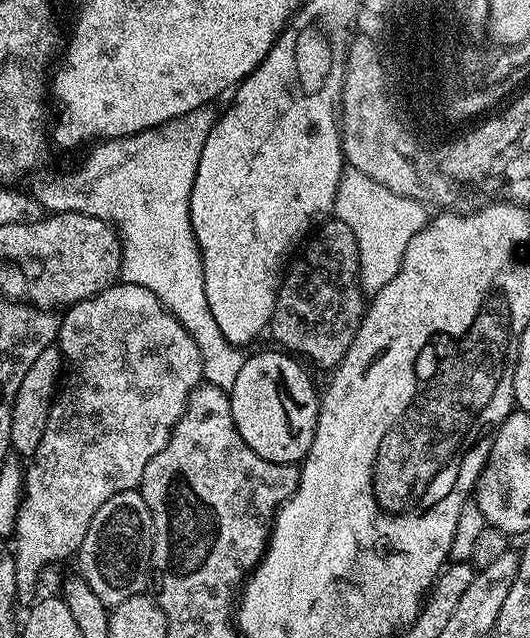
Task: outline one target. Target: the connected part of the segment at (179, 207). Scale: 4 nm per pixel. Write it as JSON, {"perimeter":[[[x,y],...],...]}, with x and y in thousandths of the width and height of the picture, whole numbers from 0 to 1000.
{"perimeter":[[[400,165],[377,166],[292,204],[272,204],[260,210],[247,210],[242,216],[185,221],[174,230],[177,235],[170,238],[168,249],[147,266],[130,266],[125,273],[100,273],[94,279],[81,281],[64,298],[58,298],[58,304],[85,332],[162,335],[194,345],[219,359],[228,379],[226,440],[277,451],[277,458],[291,461],[319,484],[323,495],[330,495],[330,502],[345,508],[375,545],[381,594],[392,603],[430,614],[442,607],[443,594],[451,589],[466,558],[453,544],[423,530],[413,511],[406,508],[406,495],[398,495],[398,483],[391,476],[379,397],[357,337],[360,295],[368,270],[375,263],[375,245],[406,190],[402,171]]]}

